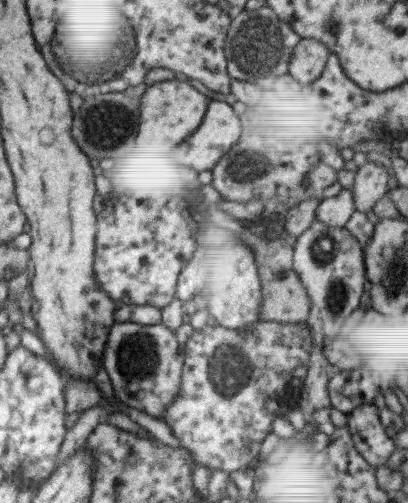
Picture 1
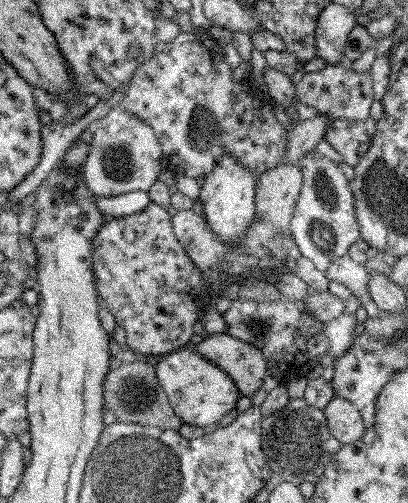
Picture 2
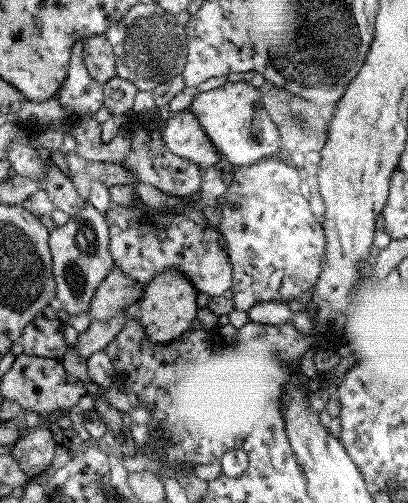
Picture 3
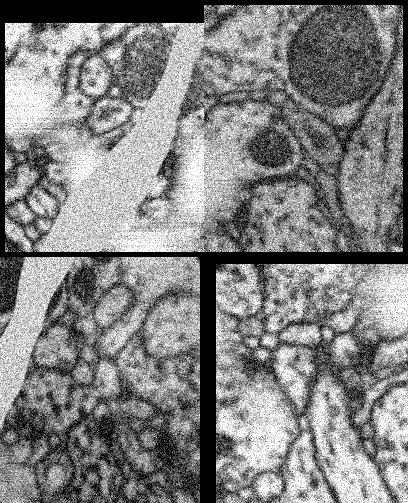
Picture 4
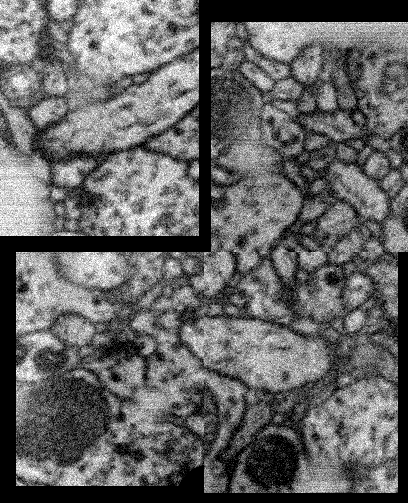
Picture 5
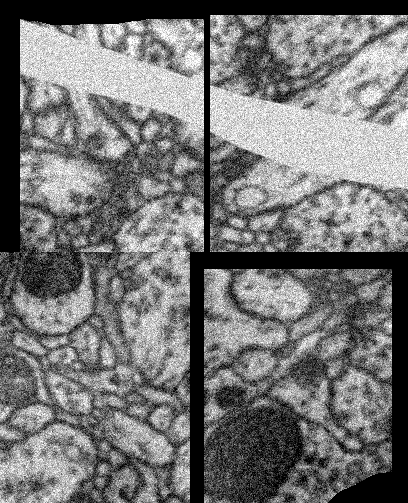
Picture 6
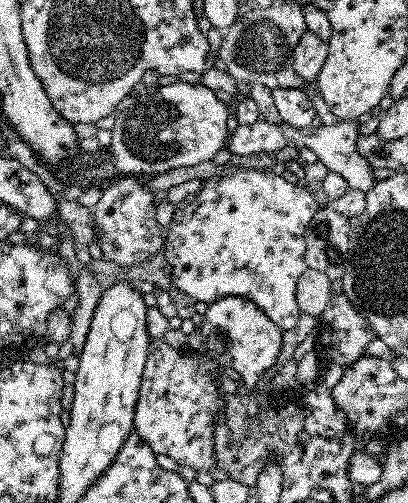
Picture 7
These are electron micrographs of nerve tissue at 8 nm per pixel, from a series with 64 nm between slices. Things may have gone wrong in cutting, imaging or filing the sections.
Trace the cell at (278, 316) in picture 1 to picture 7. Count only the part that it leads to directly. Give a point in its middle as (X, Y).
(313, 290)

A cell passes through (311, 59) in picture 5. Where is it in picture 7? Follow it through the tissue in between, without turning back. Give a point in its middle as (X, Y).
(335, 147)

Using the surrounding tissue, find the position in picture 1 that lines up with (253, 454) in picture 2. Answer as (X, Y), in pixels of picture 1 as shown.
(212, 43)

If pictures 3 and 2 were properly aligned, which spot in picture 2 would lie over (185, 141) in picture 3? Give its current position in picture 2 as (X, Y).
(244, 356)

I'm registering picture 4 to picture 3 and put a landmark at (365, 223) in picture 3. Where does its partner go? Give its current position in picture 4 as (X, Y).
(384, 239)

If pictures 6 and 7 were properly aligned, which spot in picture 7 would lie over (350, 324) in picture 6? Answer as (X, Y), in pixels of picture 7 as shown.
(292, 399)

